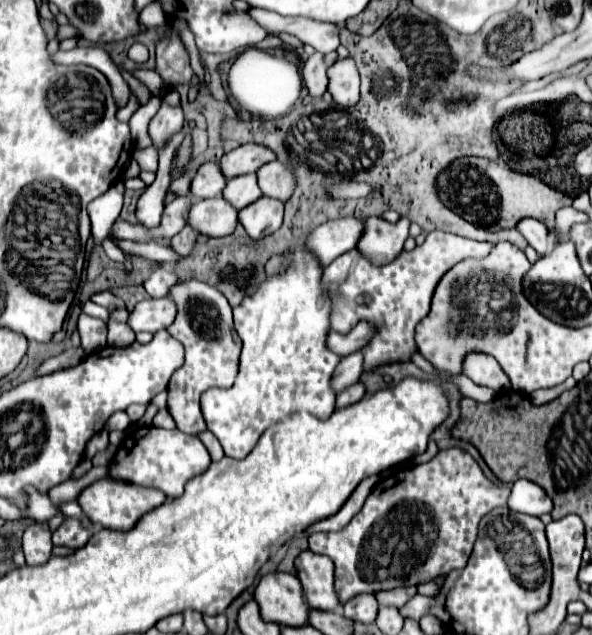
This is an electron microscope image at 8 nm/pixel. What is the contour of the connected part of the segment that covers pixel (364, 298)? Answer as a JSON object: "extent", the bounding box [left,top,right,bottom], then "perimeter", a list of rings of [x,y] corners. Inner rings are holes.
{"extent":[322,231,492,371],"perimeter":[[[430,231],[426,241],[414,251],[404,251],[396,261],[382,267],[370,263],[358,249],[340,255],[324,269],[322,275],[322,283],[334,303],[332,329],[348,333],[358,321],[368,321],[378,329],[376,339],[362,349],[366,371],[384,363],[408,361],[410,353],[416,351],[414,327],[428,315],[430,299],[440,277],[454,267],[454,263],[468,257],[482,259],[490,253],[490,249],[492,243],[472,241],[444,231]]]}

